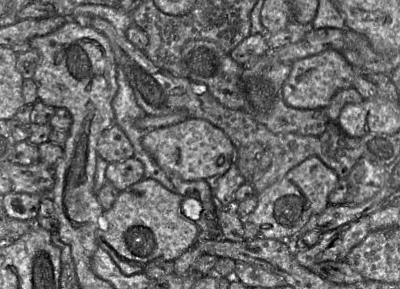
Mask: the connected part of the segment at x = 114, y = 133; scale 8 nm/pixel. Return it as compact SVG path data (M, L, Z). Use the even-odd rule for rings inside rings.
M113 124L101 135L97 153L105 161L112 163L133 157L134 148L124 131L118 125Z

